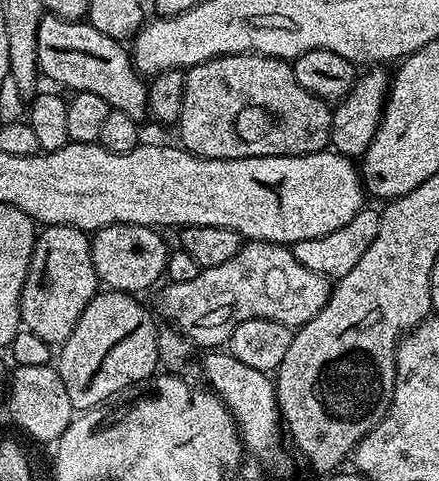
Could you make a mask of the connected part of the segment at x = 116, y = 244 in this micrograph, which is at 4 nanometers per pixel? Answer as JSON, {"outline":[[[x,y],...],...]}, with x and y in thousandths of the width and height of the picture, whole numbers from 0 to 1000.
{"outline":[[[262,464],[216,482],[207,501],[221,582],[239,599],[294,609],[321,609],[335,597],[351,595],[374,572],[387,520],[385,507],[374,507],[364,489],[371,486],[362,478],[294,464]]]}

